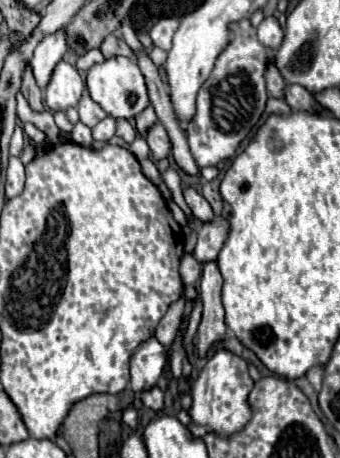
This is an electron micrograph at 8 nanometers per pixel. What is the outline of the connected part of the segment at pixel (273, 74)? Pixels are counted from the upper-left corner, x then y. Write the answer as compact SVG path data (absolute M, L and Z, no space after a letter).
M271 58L273 62L269 64L269 68L267 68L267 90L269 90L269 94L273 96L273 98L279 98L279 100L283 100L285 98L285 88L287 88L287 84L285 84L285 80L281 78L281 74L279 74L279 70L277 70L277 66L275 66L275 58Z

